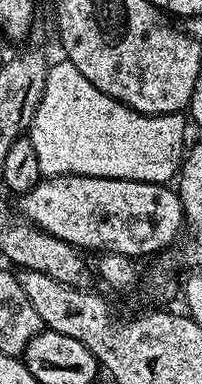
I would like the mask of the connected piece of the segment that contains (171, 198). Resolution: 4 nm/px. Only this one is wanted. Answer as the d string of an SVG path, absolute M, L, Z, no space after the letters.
M71 173L65 177L41 179L28 193L19 198L19 212L42 231L75 245L81 251L100 249L101 254L117 253L123 257L141 259L159 254L177 244L176 236L185 228L184 208L180 194L168 185L155 185L145 181L123 181L105 177L79 177Z

